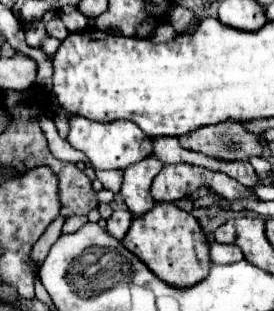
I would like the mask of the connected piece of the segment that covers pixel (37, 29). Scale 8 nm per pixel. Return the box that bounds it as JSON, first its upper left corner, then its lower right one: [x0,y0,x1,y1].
[26,21,48,49]

